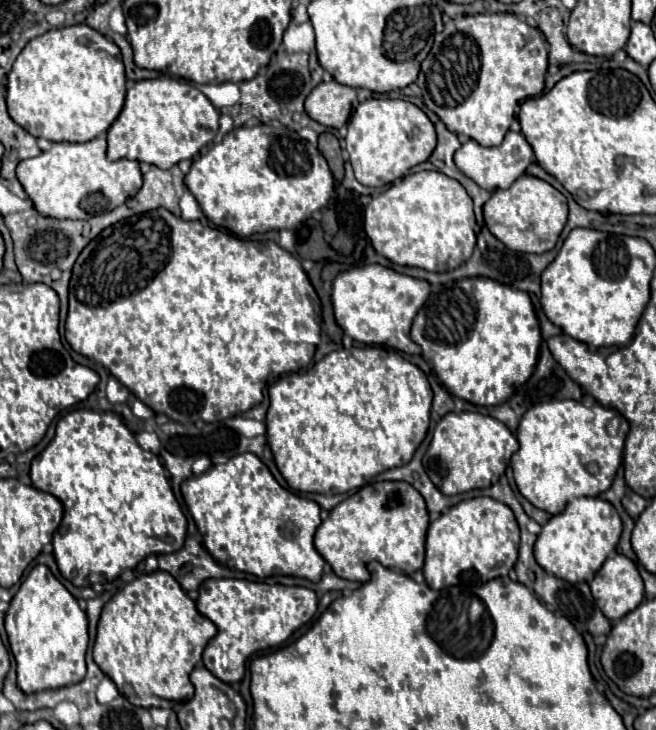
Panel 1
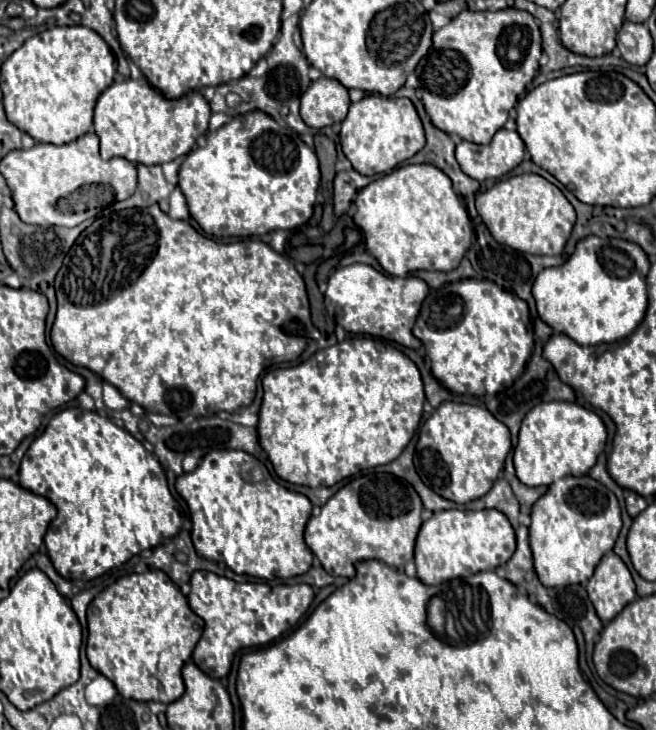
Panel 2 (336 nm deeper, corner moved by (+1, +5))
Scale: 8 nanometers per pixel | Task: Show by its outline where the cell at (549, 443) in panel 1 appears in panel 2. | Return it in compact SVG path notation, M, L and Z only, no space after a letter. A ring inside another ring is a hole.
M565 401L539 403L525 415L521 423L519 441L513 451L517 477L529 487L539 487L551 485L553 481L567 475L585 475L595 465L597 455L605 447L605 441L605 425L593 411Z

